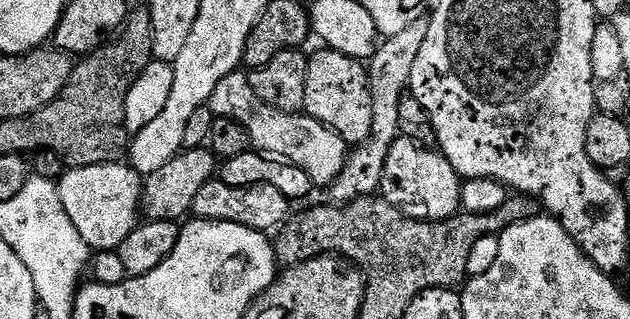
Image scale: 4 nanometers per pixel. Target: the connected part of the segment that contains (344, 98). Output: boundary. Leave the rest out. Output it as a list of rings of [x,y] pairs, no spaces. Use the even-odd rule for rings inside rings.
[[[326,47],[320,50],[320,53],[312,52],[307,62],[303,109],[306,116],[317,119],[325,127],[337,131],[337,135],[347,140],[348,146],[354,147],[371,136],[371,78],[364,62],[355,61]]]

